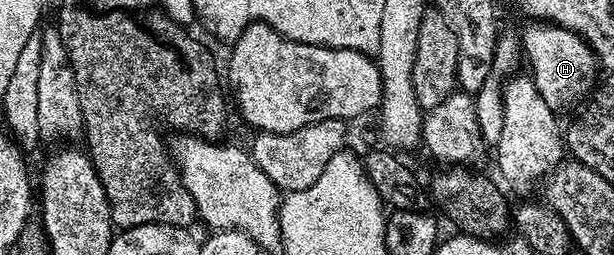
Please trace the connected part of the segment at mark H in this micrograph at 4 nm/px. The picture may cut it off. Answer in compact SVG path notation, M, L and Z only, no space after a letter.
M534 20L522 32L522 52L530 64L531 78L544 102L555 112L581 103L592 92L598 80L597 54L578 34L554 23Z

